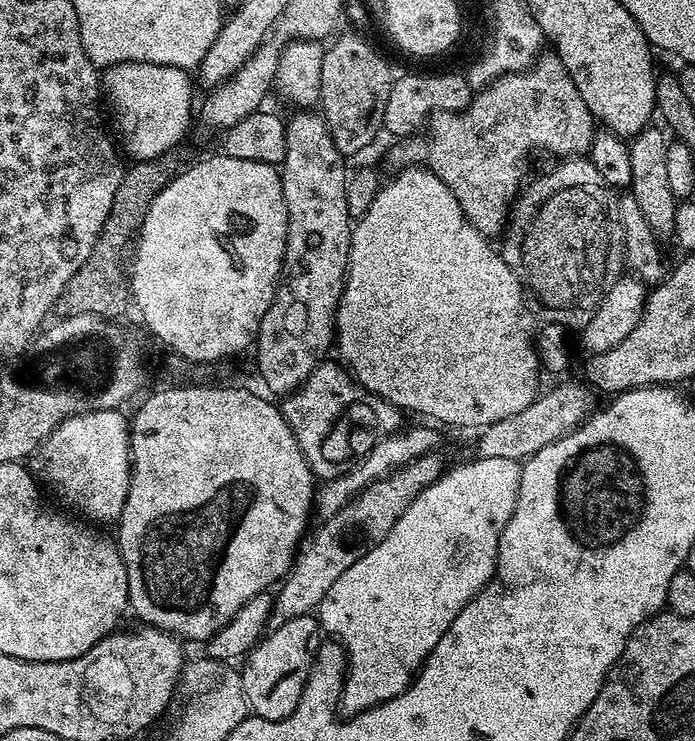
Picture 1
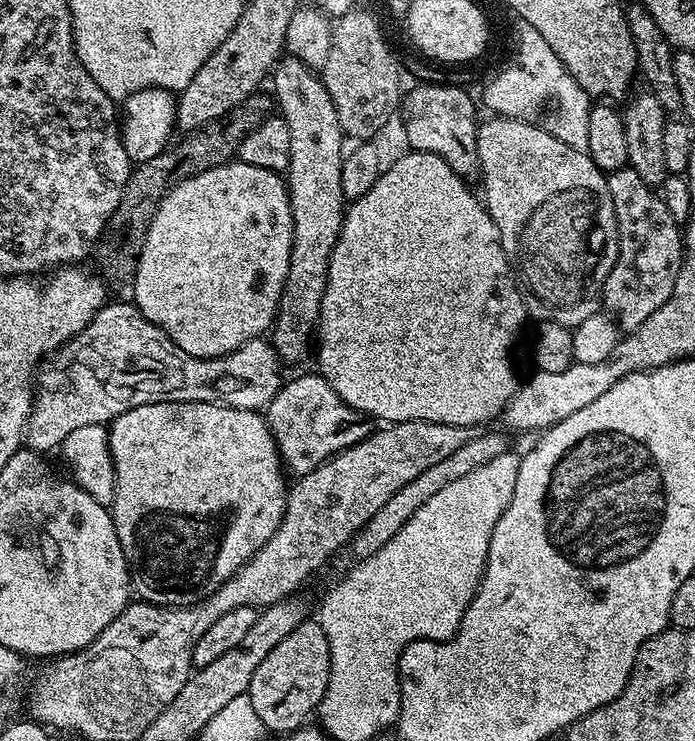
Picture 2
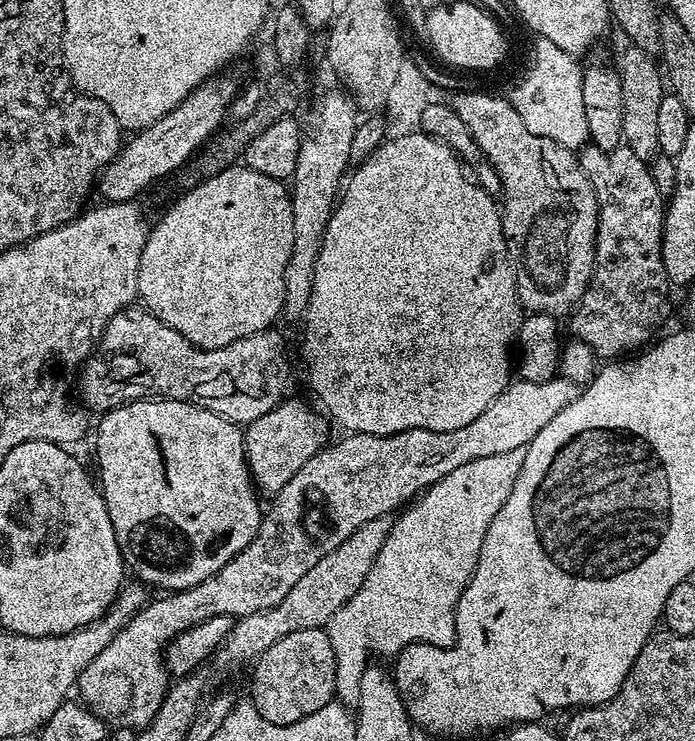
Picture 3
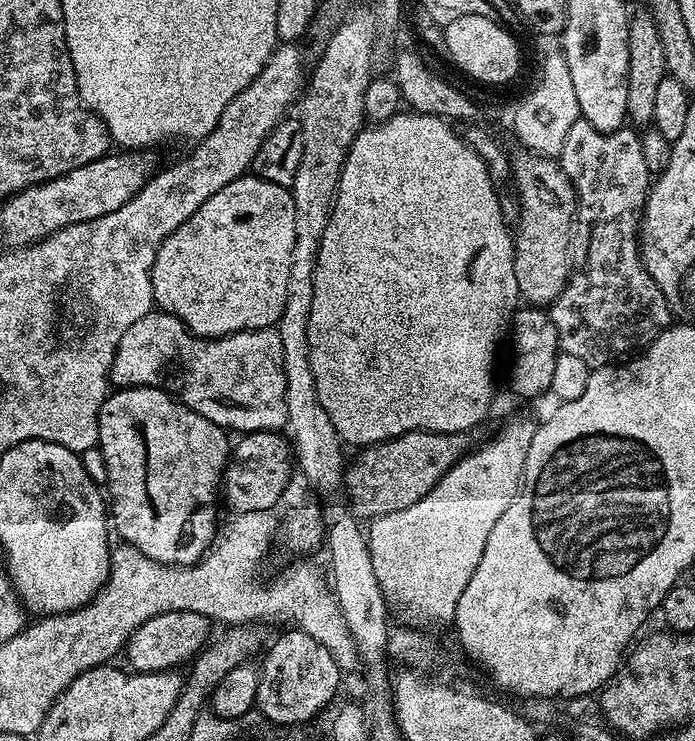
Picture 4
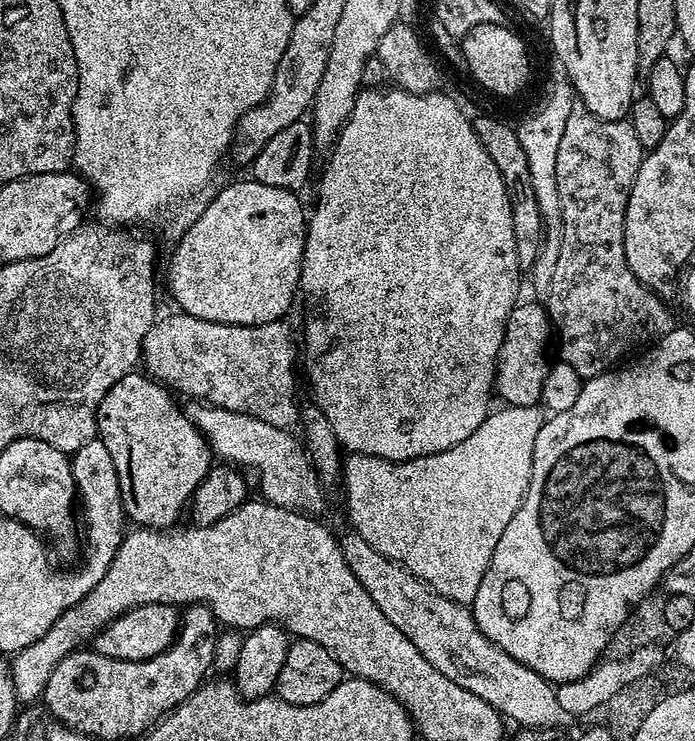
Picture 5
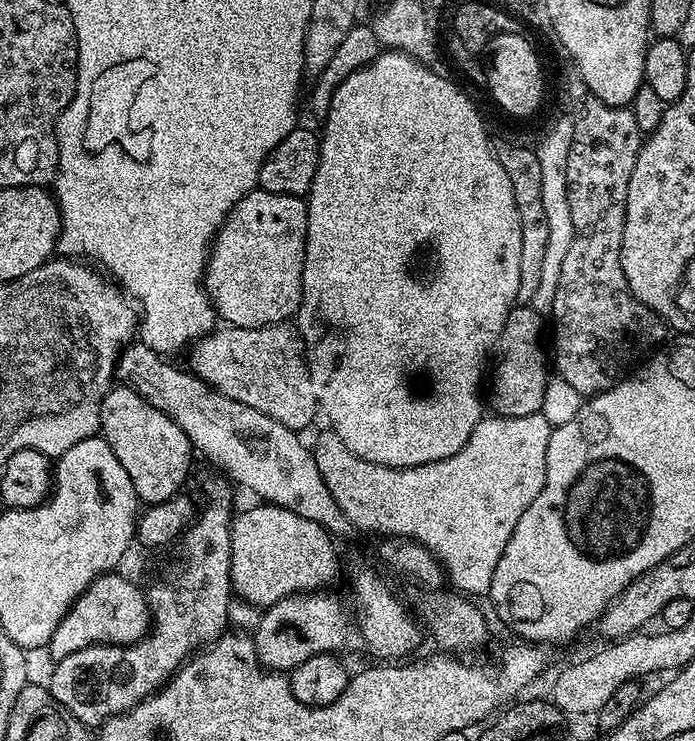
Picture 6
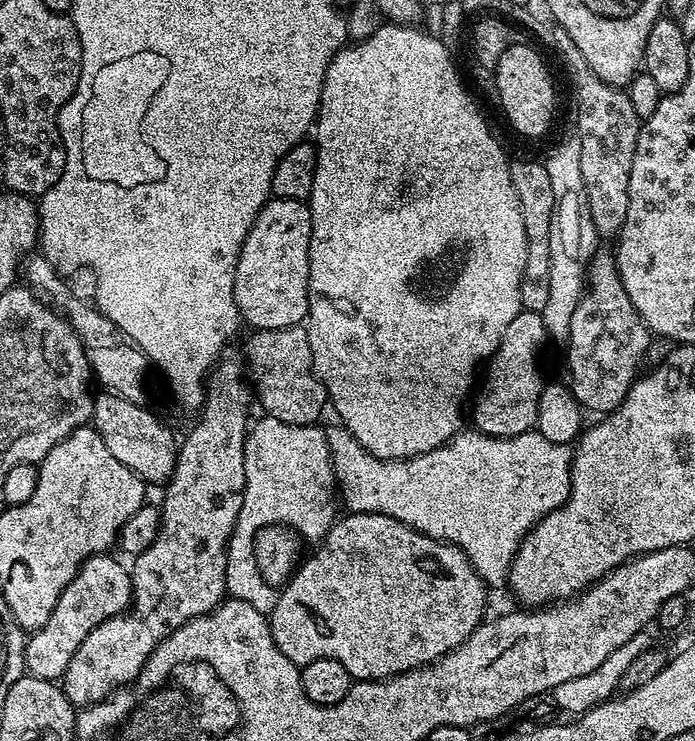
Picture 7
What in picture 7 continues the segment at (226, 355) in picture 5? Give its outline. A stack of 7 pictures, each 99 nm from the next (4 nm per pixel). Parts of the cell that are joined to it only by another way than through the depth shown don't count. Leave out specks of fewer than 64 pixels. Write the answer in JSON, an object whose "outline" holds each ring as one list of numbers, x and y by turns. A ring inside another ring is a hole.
{"outline":[[304,326,256,330,251,333,248,345,243,345,242,355,250,383,258,397,258,404,267,415,278,418,284,424,316,424,329,403,324,383,312,369,310,338]]}

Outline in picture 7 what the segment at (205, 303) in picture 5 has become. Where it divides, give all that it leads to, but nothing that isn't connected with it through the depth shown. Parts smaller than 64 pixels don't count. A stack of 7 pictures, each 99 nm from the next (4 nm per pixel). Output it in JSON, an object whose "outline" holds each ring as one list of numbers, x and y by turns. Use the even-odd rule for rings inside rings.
{"outline":[[269,198,254,218,246,234,246,242,240,251,234,274,234,302,240,311,240,319,252,330,278,330,303,325,308,319,308,279,310,266,310,234,312,233,312,209,302,200,277,200]]}

